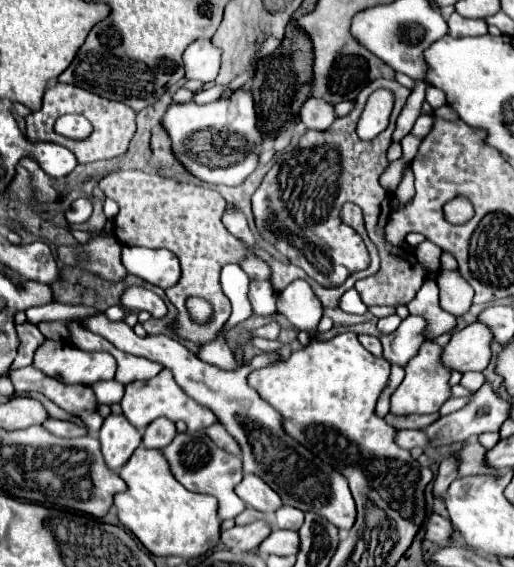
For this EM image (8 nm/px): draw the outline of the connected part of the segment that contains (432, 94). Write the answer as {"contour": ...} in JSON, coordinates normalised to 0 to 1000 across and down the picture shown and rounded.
{"contour":[[[835,152],[835,155],[831,155],[831,173],[827,173],[827,176],[839,183],[842,194],[850,194],[850,190],[858,190],[858,187],[866,183],[866,166],[862,166],[854,155]]]}

